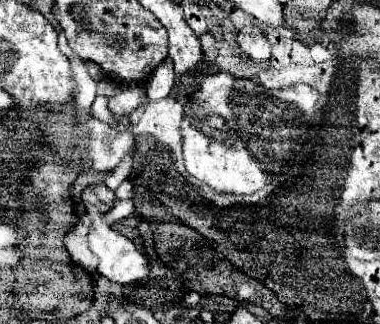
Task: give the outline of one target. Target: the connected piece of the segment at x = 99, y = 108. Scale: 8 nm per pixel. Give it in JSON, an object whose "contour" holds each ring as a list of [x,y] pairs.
{"contour":[[[96,96],[94,104],[92,104],[92,116],[102,120],[102,122],[110,122],[112,116],[110,116],[110,110],[108,110],[108,98],[104,96]]]}

